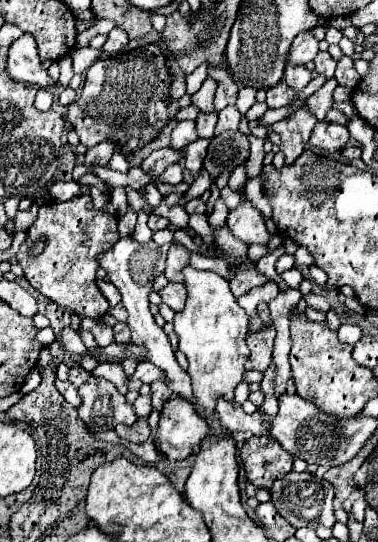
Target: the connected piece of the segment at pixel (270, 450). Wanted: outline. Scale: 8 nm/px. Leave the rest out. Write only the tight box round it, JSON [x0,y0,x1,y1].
[239,436,293,488]

